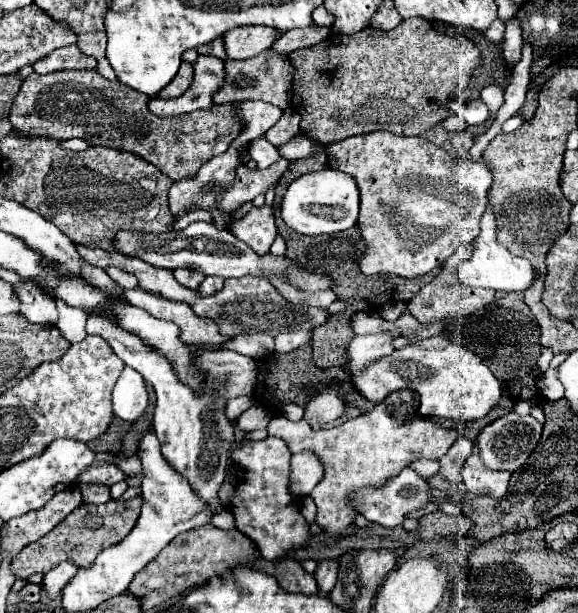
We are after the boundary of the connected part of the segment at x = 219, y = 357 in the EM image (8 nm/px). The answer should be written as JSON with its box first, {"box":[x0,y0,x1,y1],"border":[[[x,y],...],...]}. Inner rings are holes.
{"box":[86,309,258,511],"border":[[[98,309],[96,313],[88,313],[88,323],[86,323],[86,331],[90,335],[100,335],[104,337],[114,353],[132,369],[136,369],[146,381],[152,383],[154,391],[156,391],[156,411],[154,411],[154,433],[162,443],[162,455],[164,459],[184,477],[188,477],[190,485],[194,487],[194,491],[204,499],[210,501],[214,505],[214,511],[222,511],[222,505],[218,501],[218,489],[226,477],[228,465],[230,465],[230,447],[234,441],[234,423],[226,417],[226,403],[234,397],[242,397],[242,395],[252,395],[254,387],[256,387],[256,377],[258,377],[258,365],[252,357],[240,355],[236,351],[230,349],[218,349],[218,351],[208,351],[208,349],[198,349],[194,351],[194,361],[192,365],[200,371],[206,371],[206,379],[202,383],[200,389],[190,389],[190,385],[184,385],[178,375],[174,375],[174,365],[170,361],[166,361],[166,357],[162,353],[158,353],[154,347],[146,345],[146,341],[142,341],[136,333],[130,333],[126,329],[122,329],[118,325],[118,321],[110,315],[110,311]]]}

